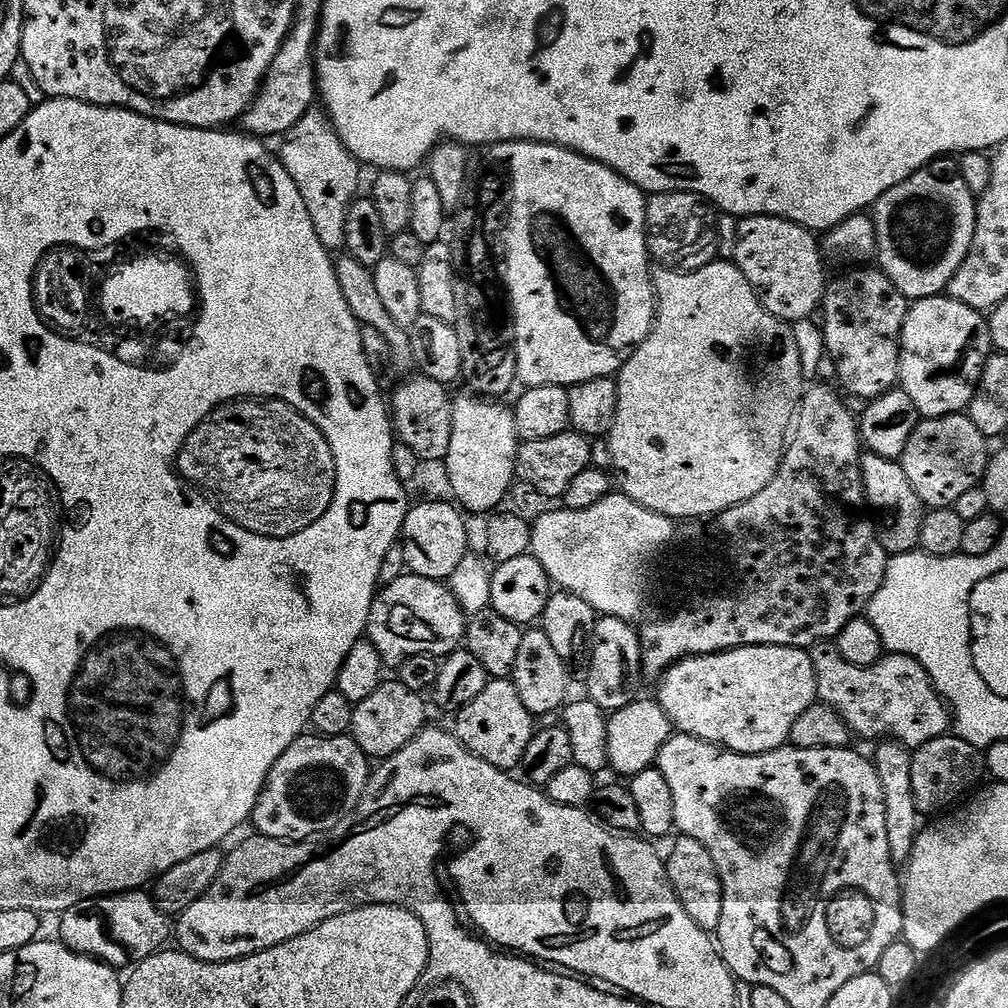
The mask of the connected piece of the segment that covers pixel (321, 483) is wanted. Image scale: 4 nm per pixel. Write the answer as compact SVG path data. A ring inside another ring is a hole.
M252 398L247 401L249 412L232 412L224 421L221 422L221 432L216 436L215 419L209 418L203 424L199 424L196 429L188 436L188 441L181 448L178 457L178 472L185 476L192 484L197 484L205 497L214 501L215 507L223 514L225 520L231 520L240 528L245 528L247 532L253 532L255 536L271 536L273 538L283 538L285 536L294 536L298 532L304 532L321 520L332 505L332 493L336 490L336 459L332 453L332 445L328 443L327 436L324 435L316 421L304 416L300 412L292 409L293 405L287 400L279 398Z

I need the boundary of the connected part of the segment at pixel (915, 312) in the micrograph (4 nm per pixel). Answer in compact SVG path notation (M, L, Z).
M948 294L931 296L915 301L904 319L898 384L914 398L914 406L921 417L942 420L959 416L965 411L963 408L973 407L981 391L984 367L991 356L994 356L994 349L985 313L971 308L963 300L953 300Z

